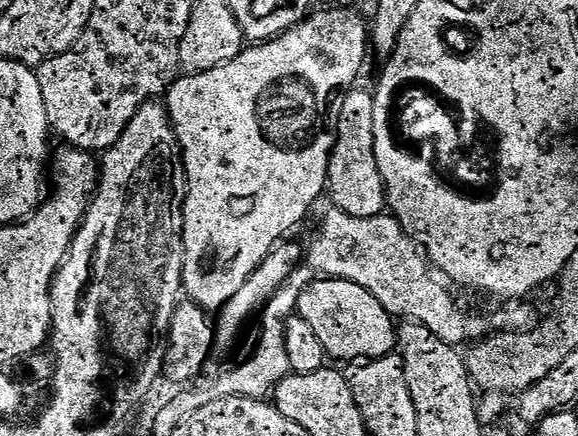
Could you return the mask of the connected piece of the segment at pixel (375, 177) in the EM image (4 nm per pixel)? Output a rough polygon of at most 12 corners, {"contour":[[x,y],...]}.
{"contour":[[347,93],[327,171],[329,196],[353,218],[384,215],[375,160],[377,105]]}

